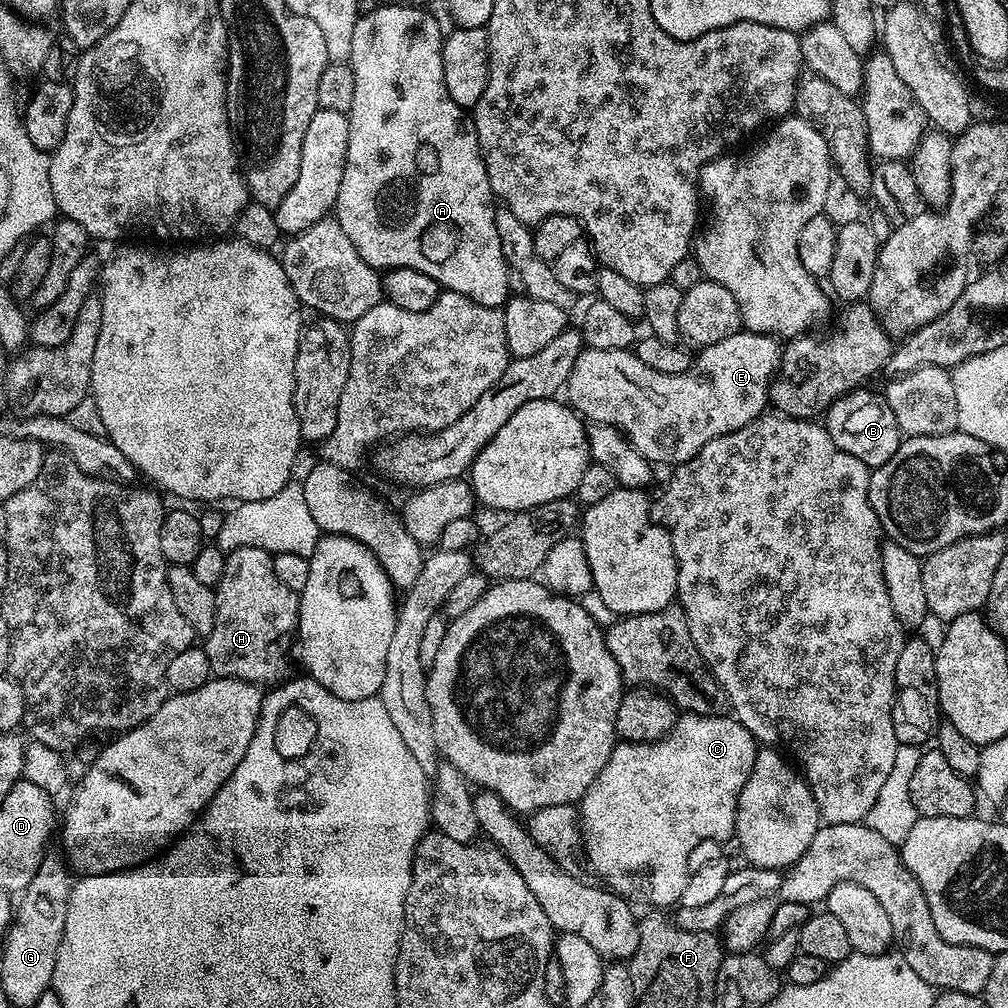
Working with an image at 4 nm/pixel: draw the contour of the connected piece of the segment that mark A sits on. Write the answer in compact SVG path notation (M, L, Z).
M384 4L373 12L368 12L357 19L354 26L354 46L350 61L354 74L354 102L346 113L348 118L348 149L342 174L342 186L338 186L338 198L334 209L334 219L346 230L346 238L354 242L354 250L368 265L377 270L389 270L409 267L410 270L422 271L434 278L441 289L457 292L487 308L500 308L508 303L508 267L506 258L502 258L502 242L498 242L496 225L497 205L494 203L492 187L486 174L484 159L480 156L480 143L476 137L476 126L466 115L465 109L457 106L454 98L446 90L442 74L442 31L440 24L428 12L420 8L407 8L404 4Z

